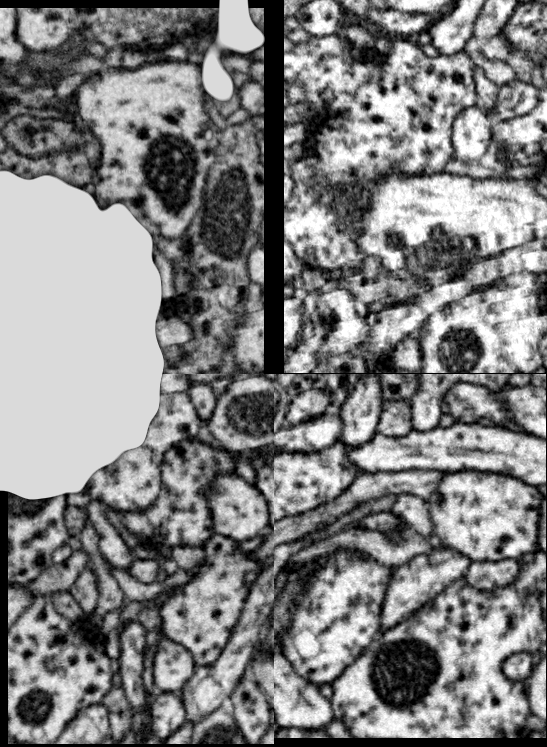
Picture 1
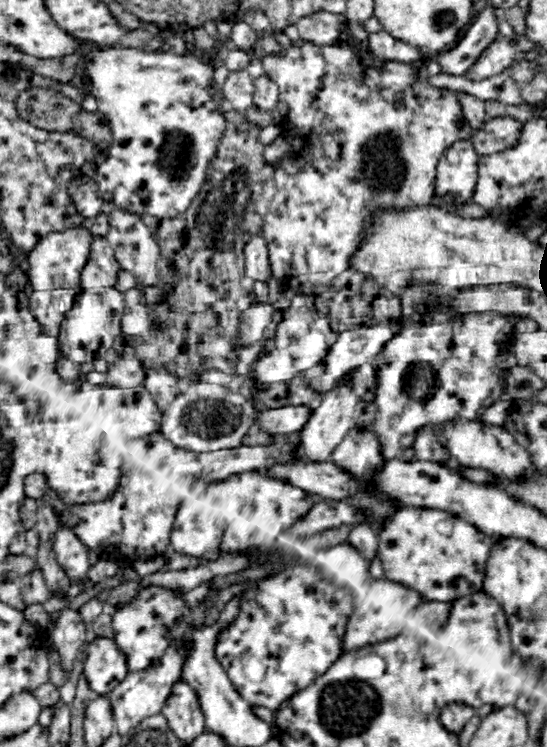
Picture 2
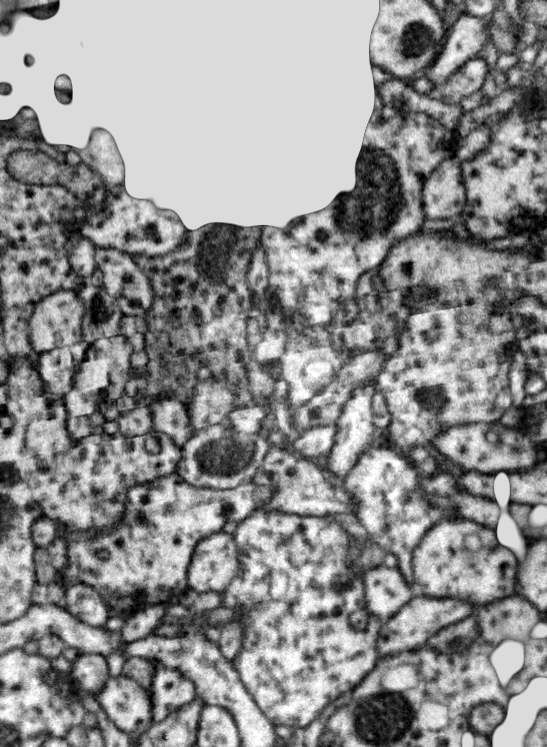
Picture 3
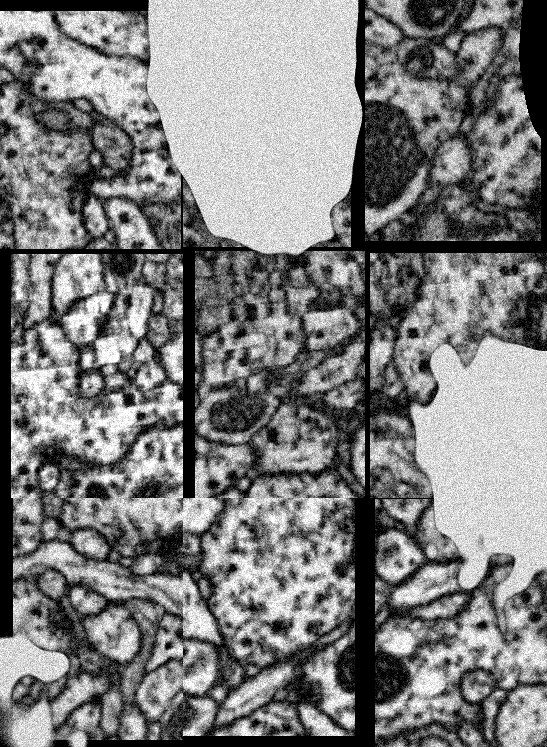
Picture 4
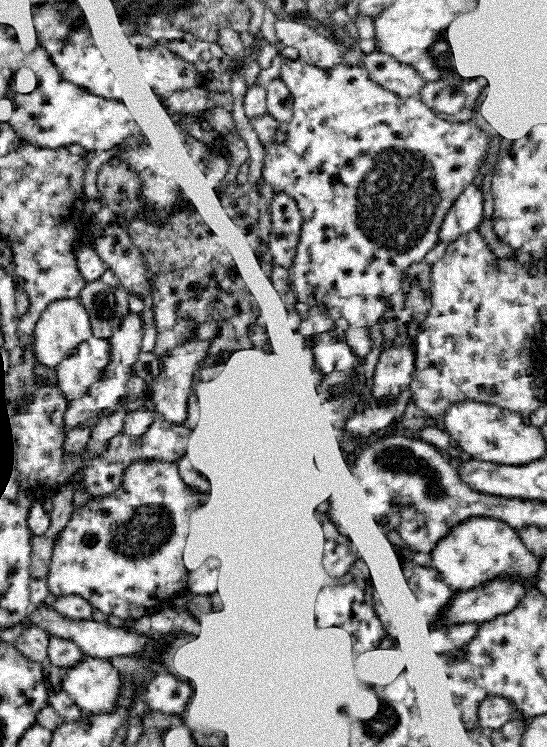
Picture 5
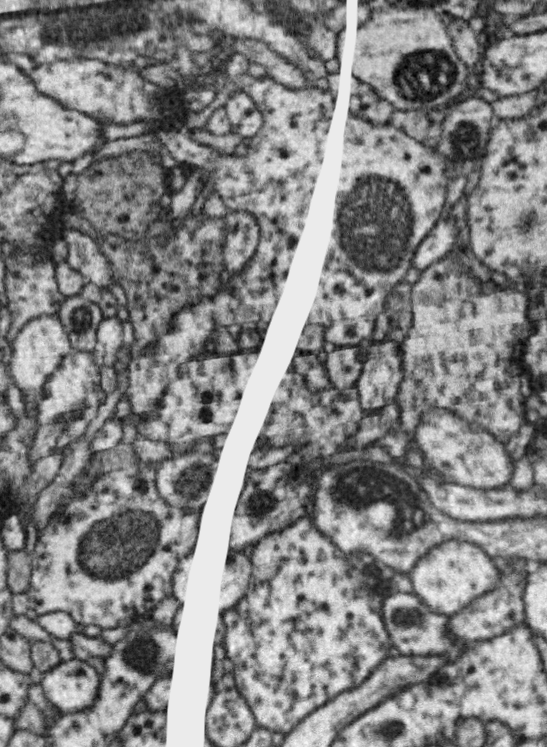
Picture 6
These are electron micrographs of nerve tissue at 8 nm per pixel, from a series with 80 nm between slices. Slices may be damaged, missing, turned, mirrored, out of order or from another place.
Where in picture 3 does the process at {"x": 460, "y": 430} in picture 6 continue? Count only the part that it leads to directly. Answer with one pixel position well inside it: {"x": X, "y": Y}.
{"x": 483, "y": 448}

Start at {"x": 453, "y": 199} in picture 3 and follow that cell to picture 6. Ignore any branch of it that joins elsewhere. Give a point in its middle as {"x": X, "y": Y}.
{"x": 436, "y": 246}

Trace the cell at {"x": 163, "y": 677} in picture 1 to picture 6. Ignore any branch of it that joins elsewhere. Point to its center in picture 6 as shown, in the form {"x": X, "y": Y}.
{"x": 72, "y": 686}

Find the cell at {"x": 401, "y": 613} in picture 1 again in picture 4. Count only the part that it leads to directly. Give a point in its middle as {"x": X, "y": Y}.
{"x": 433, "y": 581}

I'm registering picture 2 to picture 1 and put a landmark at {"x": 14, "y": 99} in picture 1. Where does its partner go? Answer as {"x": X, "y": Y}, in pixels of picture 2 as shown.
{"x": 31, "y": 69}

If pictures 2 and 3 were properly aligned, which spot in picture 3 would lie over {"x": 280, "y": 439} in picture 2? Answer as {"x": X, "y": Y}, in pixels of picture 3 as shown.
{"x": 301, "y": 470}

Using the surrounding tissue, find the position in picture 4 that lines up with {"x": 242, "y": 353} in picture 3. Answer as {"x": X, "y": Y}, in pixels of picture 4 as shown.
{"x": 265, "y": 310}

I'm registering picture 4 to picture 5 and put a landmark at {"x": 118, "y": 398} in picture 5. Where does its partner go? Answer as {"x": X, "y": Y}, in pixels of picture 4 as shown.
{"x": 126, "y": 354}

